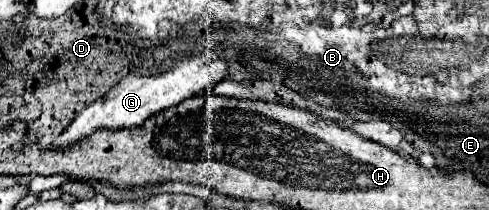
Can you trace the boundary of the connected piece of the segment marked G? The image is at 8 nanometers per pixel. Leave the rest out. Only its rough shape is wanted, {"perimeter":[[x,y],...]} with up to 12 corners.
{"perimeter":[[214,51],[170,71],[124,77],[68,127],[76,141],[128,129],[212,89],[226,75]]}

